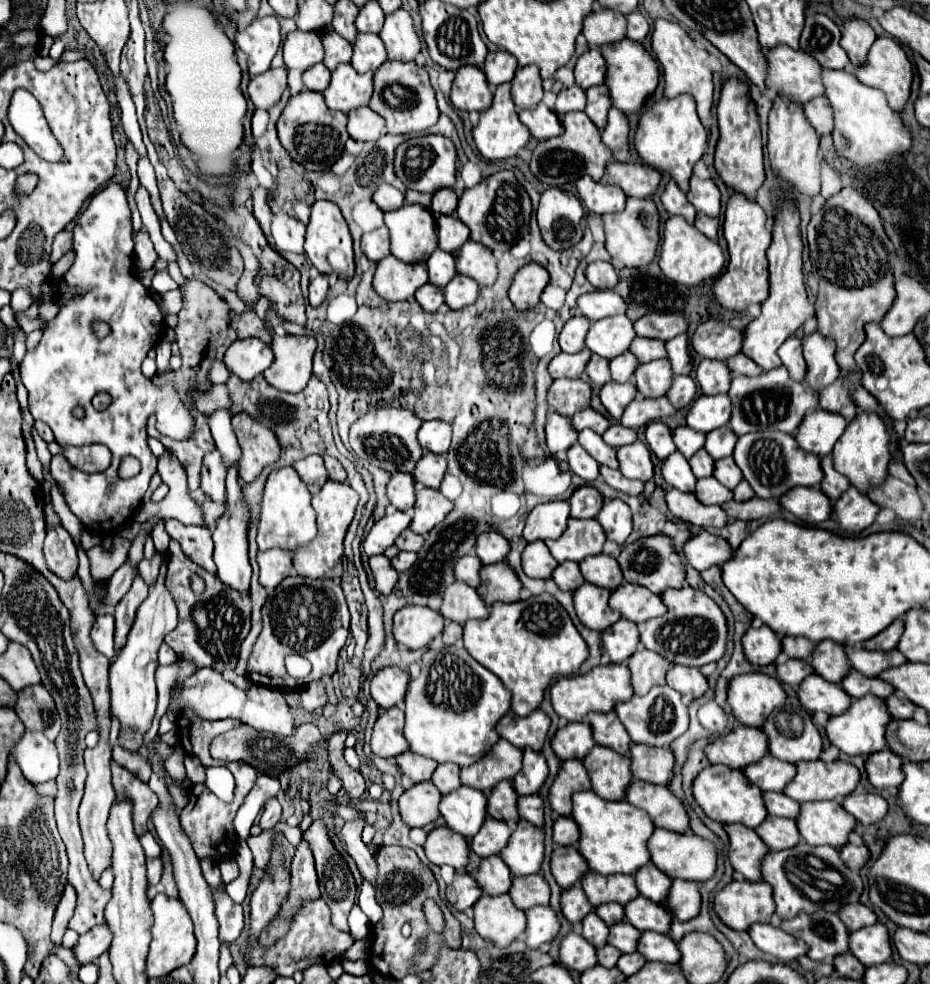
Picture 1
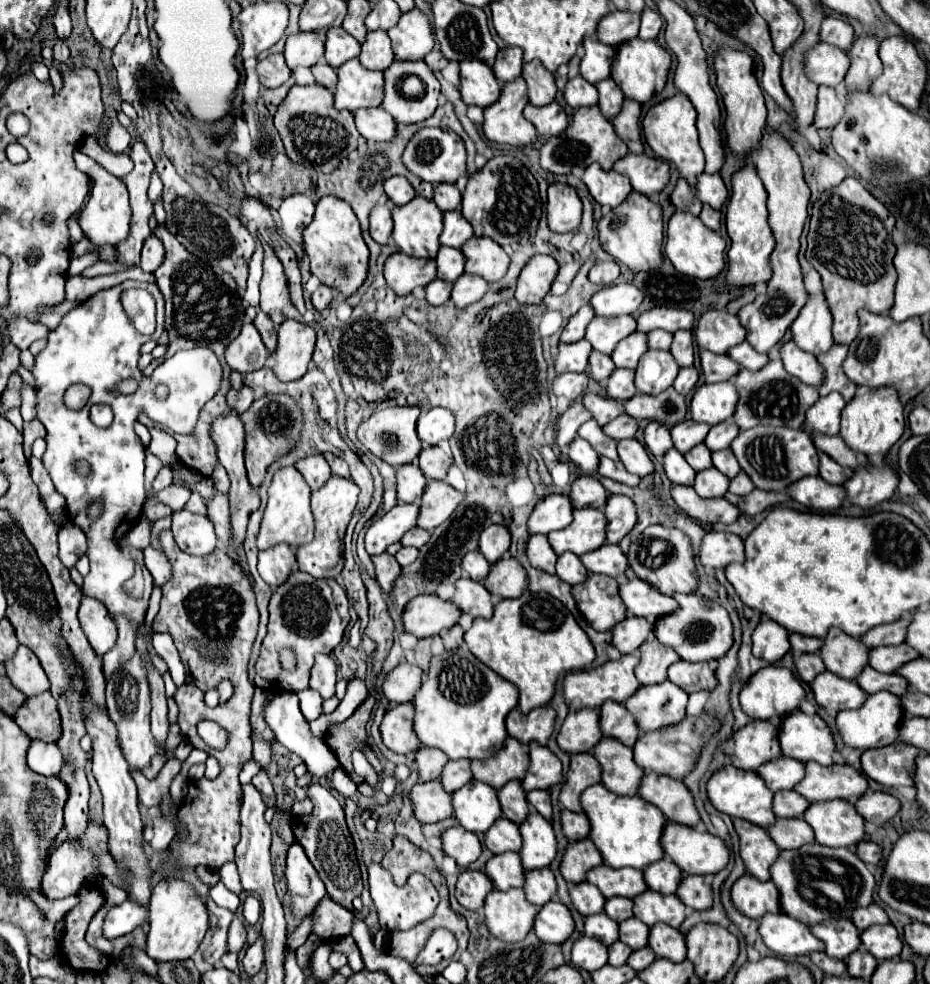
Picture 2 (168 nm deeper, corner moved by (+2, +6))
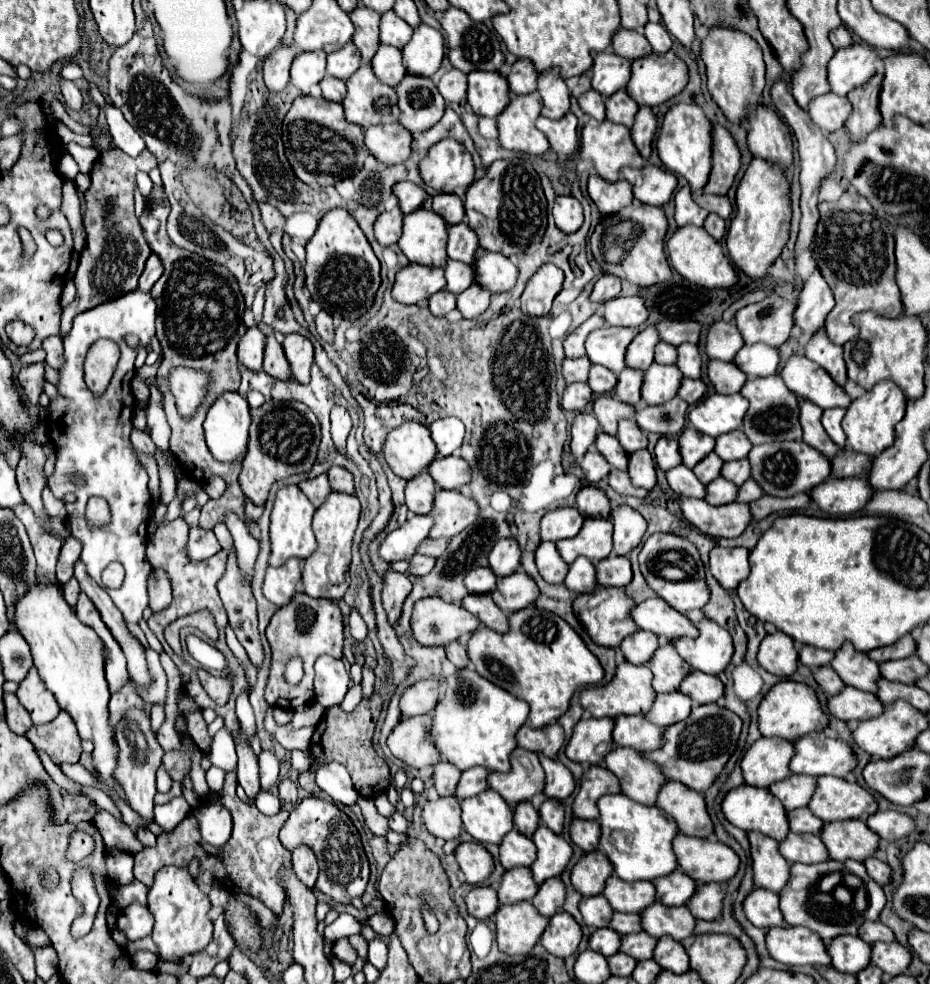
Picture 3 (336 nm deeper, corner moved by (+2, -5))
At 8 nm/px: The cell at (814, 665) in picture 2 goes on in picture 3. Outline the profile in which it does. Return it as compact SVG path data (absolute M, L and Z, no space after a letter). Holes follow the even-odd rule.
M820 666L814 670L814 678L816 682L822 686L822 690L828 694L828 696L834 696L838 694L846 684L840 680L840 676L834 672L832 666Z

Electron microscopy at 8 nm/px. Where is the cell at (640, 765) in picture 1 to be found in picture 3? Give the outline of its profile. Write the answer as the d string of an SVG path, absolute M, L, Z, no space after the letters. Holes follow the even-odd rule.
M694 704L692 714L684 722L676 722L666 728L664 746L646 754L646 758L660 764L668 780L682 782L696 792L706 792L734 754L740 732L742 720L728 708L718 704Z

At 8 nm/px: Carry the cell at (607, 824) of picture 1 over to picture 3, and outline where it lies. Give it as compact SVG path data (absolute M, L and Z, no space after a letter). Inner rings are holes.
M622 794L602 796L598 800L598 808L602 826L602 852L610 858L614 872L622 880L656 880L678 868L678 860L672 850L672 840L678 834L678 826L666 812L662 812L658 806L644 806L628 800L628 796Z

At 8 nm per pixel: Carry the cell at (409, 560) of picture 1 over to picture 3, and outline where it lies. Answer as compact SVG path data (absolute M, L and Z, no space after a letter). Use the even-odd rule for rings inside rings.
M416 554L416 556L410 560L410 570L408 570L408 572L414 574L414 576L426 576L428 572L432 572L434 564L436 564L436 558L424 556L424 554Z

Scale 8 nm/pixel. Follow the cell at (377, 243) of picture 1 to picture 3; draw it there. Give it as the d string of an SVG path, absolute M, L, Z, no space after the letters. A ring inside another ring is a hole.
M400 208L382 212L378 216L378 220L374 224L374 234L382 246L390 246L390 244L398 242L400 234L402 234L402 218L404 218L404 214L400 212Z

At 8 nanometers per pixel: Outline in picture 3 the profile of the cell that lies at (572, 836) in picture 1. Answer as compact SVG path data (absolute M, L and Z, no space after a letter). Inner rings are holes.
M574 818L570 824L570 838L584 852L598 850L598 846L600 846L600 824L598 824L598 820Z

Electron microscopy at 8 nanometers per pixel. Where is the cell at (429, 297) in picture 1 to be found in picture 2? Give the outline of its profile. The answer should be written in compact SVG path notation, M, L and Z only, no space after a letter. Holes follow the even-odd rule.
M434 279L432 283L426 285L426 301L430 305L442 305L450 299L450 291L452 291L452 283L442 281L442 279Z

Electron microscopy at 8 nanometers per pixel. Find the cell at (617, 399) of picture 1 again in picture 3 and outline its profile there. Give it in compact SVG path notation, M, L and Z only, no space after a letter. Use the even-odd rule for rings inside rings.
M624 368L618 376L618 384L616 384L616 398L636 406L642 396L640 396L640 388L642 388L642 376L644 372L634 370L634 368Z

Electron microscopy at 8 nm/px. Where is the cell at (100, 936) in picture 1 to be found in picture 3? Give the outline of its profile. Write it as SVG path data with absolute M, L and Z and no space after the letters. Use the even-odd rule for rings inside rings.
M130 904L118 914L118 926L128 936L128 940L140 940L152 934L152 914L142 904Z

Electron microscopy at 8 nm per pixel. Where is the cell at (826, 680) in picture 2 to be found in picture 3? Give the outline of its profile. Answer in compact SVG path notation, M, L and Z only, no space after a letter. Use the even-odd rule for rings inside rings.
M846 686L840 694L828 698L828 710L832 716L848 720L870 720L884 712L884 704L876 700L876 694Z

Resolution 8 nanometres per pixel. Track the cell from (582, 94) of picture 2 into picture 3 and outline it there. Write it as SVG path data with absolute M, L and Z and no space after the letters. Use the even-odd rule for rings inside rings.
M588 90L586 94L582 94L578 98L578 104L582 108L584 114L596 118L596 120L604 120L604 98L596 92L596 90Z

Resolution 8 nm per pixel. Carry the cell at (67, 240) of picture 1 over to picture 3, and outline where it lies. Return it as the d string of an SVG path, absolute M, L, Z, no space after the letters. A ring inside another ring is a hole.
M66 178L64 180L64 188L62 188L62 206L60 210L64 210L64 216L70 222L72 228L72 236L74 236L74 250L82 252L84 244L86 244L86 232L82 226L82 212L80 212L80 198L78 198L78 190L74 180Z

